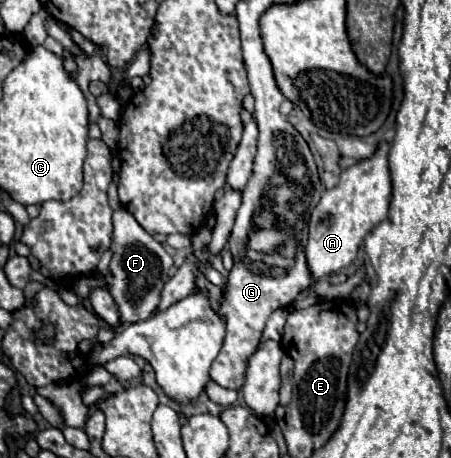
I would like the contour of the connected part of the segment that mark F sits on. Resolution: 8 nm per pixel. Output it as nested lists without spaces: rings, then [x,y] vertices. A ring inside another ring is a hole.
[[[123,208],[113,212],[113,232],[111,232],[111,262],[109,262],[109,274],[105,276],[105,284],[109,286],[109,292],[117,304],[119,310],[119,324],[111,326],[107,330],[99,330],[97,342],[107,344],[113,340],[121,324],[135,324],[151,318],[157,312],[163,284],[167,282],[167,270],[173,266],[173,258],[165,252],[165,248],[153,240],[151,234],[147,234],[137,220]]]

